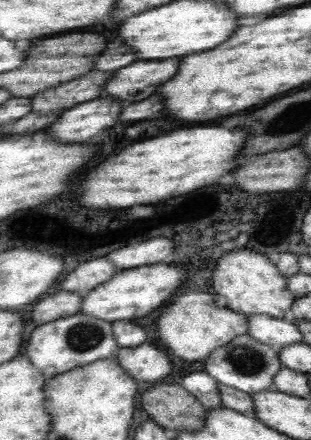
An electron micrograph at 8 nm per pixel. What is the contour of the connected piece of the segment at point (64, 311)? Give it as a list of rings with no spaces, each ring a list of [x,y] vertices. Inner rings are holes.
[[[60,291],[56,295],[48,295],[44,299],[40,299],[32,313],[30,313],[31,326],[39,326],[63,317],[80,313],[80,304],[82,304],[84,296],[80,293],[68,293],[68,291]]]

